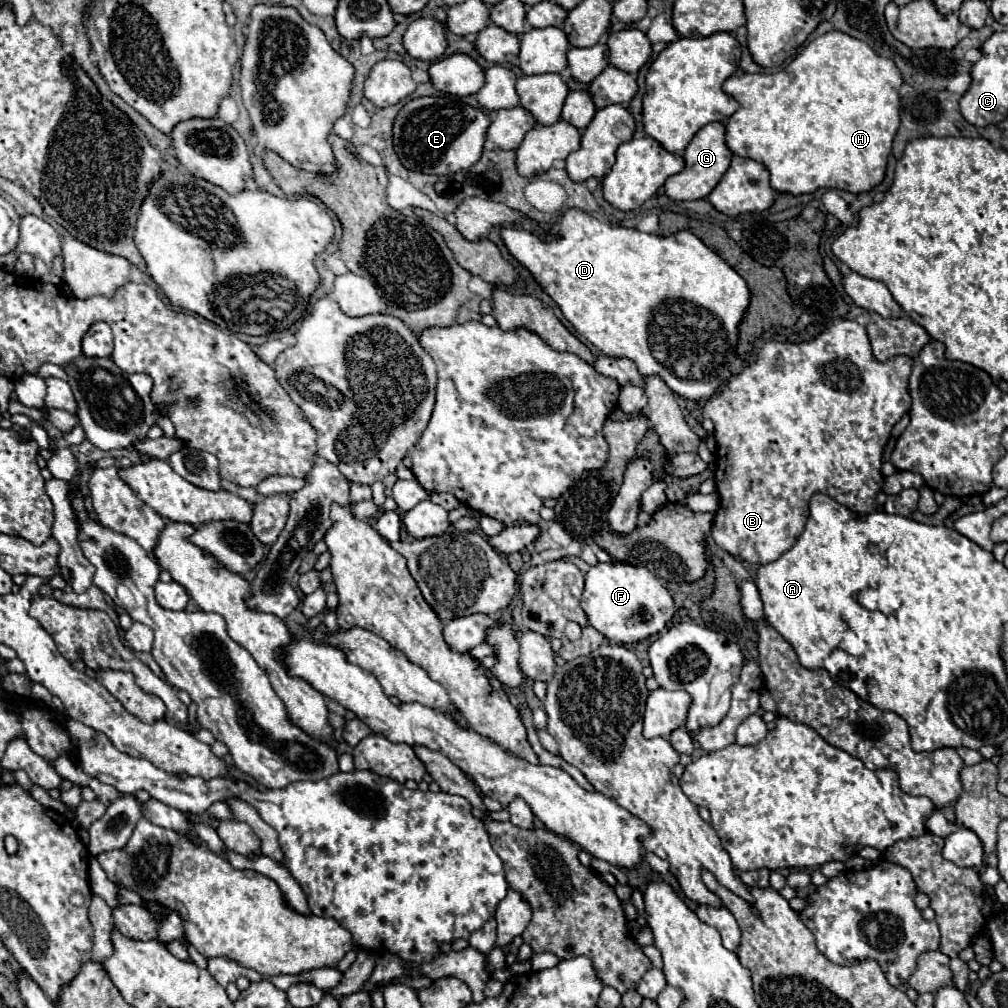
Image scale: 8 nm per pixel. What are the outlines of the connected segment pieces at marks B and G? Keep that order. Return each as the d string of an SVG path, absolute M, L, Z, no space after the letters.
M838 321L832 325L828 331L820 333L816 339L810 343L776 343L768 341L764 347L758 351L758 359L754 365L746 367L740 375L732 377L726 381L706 403L704 403L704 417L714 421L714 433L716 433L716 471L714 471L714 481L716 489L720 495L720 507L714 513L714 525L712 525L712 539L716 545L730 555L752 563L752 565L766 565L770 561L776 561L782 553L786 553L802 533L806 519L808 519L808 501L814 493L826 493L828 497L836 499L840 505L846 505L846 509L858 513L858 515L870 515L878 509L876 505L876 495L882 491L884 477L880 473L882 467L882 451L884 445L890 437L890 429L894 423L898 423L904 413L910 409L910 393L908 393L908 377L912 369L912 359L910 357L890 357L890 361L876 361L870 349L870 341L866 335L866 329L858 325L856 321Z
M710 123L692 137L692 141L688 143L688 147L684 149L684 155L682 155L684 169L680 173L668 177L664 183L666 197L670 197L674 201L694 201L694 199L704 199L716 187L716 183L722 179L722 175L730 167L730 159L734 157L732 151L724 143L724 131L726 129L722 123Z

